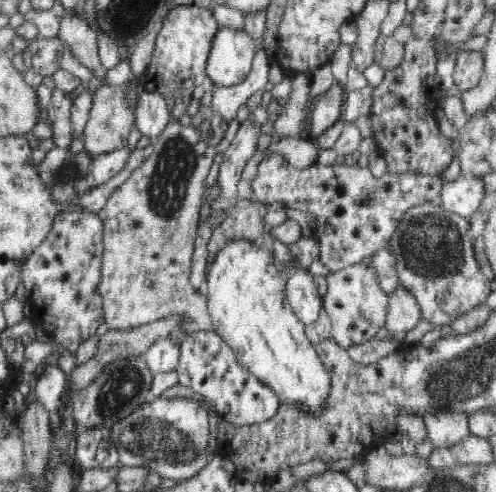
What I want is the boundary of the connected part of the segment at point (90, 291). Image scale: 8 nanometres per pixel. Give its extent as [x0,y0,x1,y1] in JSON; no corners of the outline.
[20,211,105,353]

